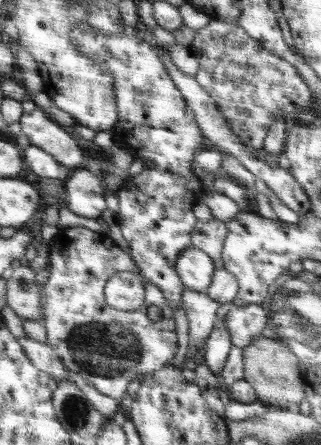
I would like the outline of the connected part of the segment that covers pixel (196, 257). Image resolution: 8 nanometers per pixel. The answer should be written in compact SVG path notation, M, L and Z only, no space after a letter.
M190 247L180 251L175 265L177 274L185 288L206 293L215 272L212 259L198 248Z

